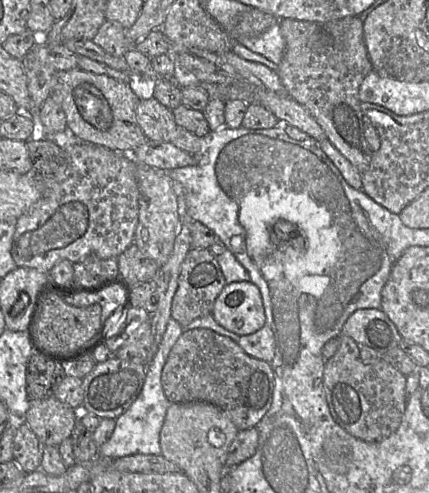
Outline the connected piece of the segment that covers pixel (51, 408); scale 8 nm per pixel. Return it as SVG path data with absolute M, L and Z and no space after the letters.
M51 396L43 400L31 402L29 410L23 417L23 422L26 423L37 436L42 446L58 447L65 439L71 436L80 413L82 413L82 411L75 410L57 400L54 396Z

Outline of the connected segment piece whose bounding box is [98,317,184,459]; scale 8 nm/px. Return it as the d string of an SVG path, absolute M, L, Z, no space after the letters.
M170 317L152 362L147 367L146 379L140 395L129 409L116 419L115 429L111 437L104 444L98 446L98 455L107 459L136 454L161 455L160 432L167 409L172 404L164 394L161 384L161 373L171 348L183 332L183 327Z

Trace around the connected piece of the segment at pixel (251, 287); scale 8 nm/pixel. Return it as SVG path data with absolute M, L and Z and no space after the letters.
M251 281L227 284L211 315L222 327L240 336L253 334L266 325L261 292Z

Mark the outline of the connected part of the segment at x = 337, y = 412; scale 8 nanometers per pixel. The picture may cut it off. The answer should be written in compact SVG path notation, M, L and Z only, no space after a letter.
M345 334L336 338L340 340L340 347L336 354L326 361L324 368L324 389L331 415L354 437L370 443L381 442L393 434L402 422L407 404L406 376L383 359L373 364L363 363L360 345L353 338Z

